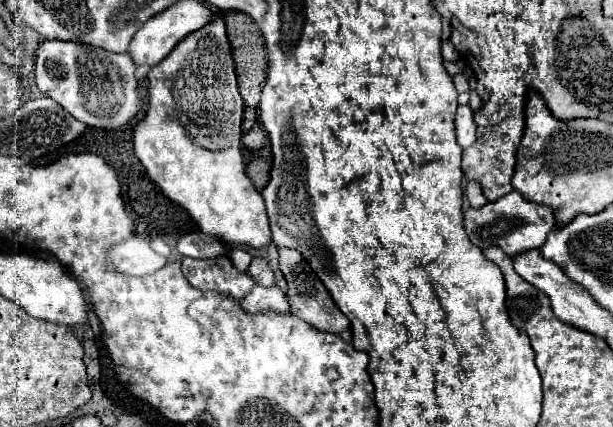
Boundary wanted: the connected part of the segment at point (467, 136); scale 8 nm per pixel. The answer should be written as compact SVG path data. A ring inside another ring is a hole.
M459 105L457 109L457 119L455 119L455 129L457 129L457 143L467 149L477 141L477 125L473 119L473 111L471 107L463 107Z

